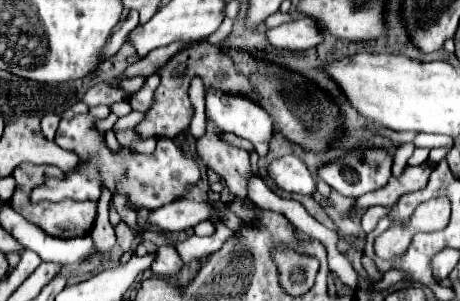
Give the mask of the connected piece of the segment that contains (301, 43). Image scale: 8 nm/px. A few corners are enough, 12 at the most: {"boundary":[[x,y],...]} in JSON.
{"boundary":[[300,17],[266,31],[276,49],[304,51],[324,41],[314,19]]}

